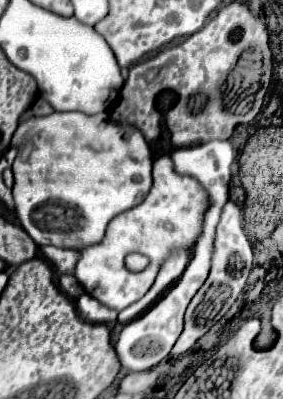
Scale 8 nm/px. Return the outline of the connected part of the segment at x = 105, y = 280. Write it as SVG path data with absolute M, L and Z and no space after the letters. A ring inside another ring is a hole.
M161 155L153 161L153 187L145 201L121 215L117 215L103 237L101 243L89 245L79 251L79 259L75 265L75 277L81 283L81 287L99 303L105 307L111 307L115 311L121 311L141 299L145 291L153 285L159 259L157 255L169 255L173 249L177 249L177 243L181 247L191 247L201 233L203 215L207 211L207 193L195 183L191 177L181 177L173 171L173 163L169 155ZM129 253L141 253L149 255L151 263L139 271L133 273L125 267L125 257Z

